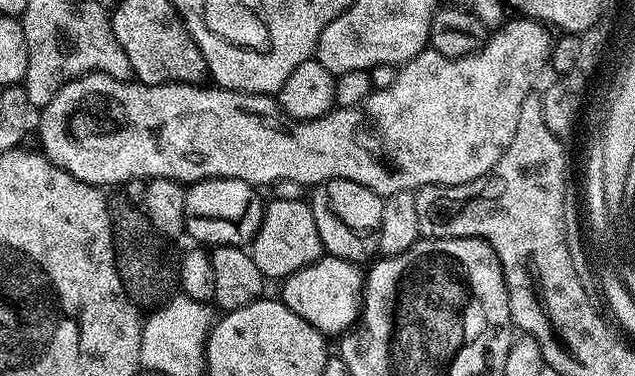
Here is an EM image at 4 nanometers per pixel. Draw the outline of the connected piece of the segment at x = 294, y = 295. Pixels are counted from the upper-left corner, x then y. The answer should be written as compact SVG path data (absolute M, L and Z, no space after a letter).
M323 255L310 266L302 266L294 274L285 276L279 285L278 299L298 318L310 322L325 337L336 338L356 323L364 299L365 273L355 264L337 256Z

